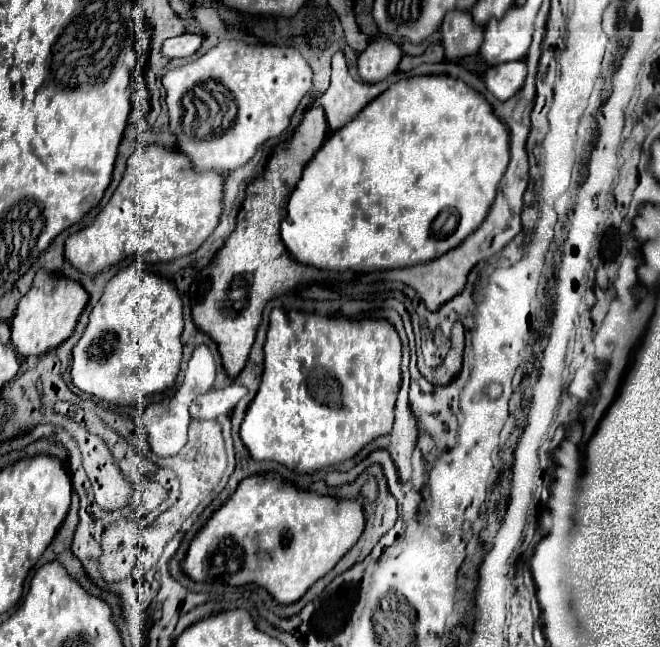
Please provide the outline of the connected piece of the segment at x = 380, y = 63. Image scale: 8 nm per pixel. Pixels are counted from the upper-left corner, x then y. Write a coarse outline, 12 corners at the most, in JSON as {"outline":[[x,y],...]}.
{"outline":[[388,38],[370,40],[358,56],[364,82],[396,72],[402,50]]}

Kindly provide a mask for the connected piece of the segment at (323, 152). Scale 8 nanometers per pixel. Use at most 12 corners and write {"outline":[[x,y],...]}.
{"outline":[[400,80],[332,134],[280,236],[320,270],[468,238],[510,162],[466,82]]}

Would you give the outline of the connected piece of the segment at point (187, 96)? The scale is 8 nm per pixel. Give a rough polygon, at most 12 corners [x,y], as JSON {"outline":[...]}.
{"outline":[[222,40],[166,72],[192,168],[226,174],[290,126],[296,48]]}

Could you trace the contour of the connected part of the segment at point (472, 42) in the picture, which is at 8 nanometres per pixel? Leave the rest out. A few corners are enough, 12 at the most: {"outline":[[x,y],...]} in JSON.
{"outline":[[448,12],[440,30],[446,60],[472,56],[484,30],[468,12]]}

